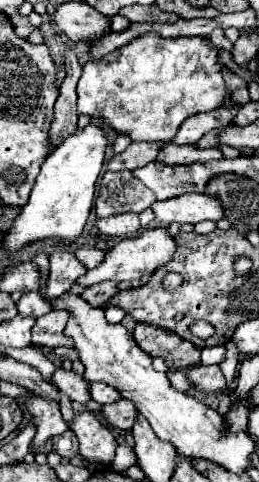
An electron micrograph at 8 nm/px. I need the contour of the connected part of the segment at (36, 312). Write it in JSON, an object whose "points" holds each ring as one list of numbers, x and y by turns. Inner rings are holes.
{"points":[[27,292,21,296,21,300,17,302,17,312,21,316,31,316,31,318,39,318,47,312,51,312,53,308,47,304,47,300,39,294,39,292]]}

